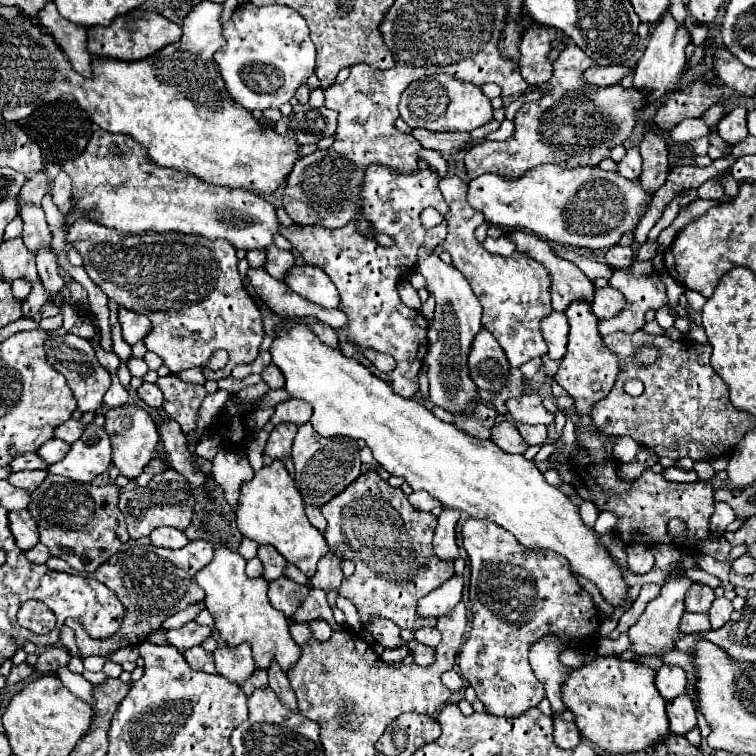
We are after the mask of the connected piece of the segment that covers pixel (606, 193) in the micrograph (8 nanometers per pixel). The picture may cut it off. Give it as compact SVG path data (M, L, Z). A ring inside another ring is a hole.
M542 165L526 171L518 179L484 173L468 183L468 203L484 213L490 225L524 229L560 245L586 247L592 251L614 247L626 231L638 225L650 201L652 195L642 189L640 181L632 183L600 167L562 169Z

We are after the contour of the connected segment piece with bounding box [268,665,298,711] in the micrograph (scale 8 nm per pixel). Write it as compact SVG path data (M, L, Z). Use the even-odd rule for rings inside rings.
M272 665L268 669L268 681L270 681L270 689L274 689L274 693L284 703L284 707L290 709L290 711L298 711L296 695L294 695L294 691L290 687L290 681L288 681L286 673L278 665Z

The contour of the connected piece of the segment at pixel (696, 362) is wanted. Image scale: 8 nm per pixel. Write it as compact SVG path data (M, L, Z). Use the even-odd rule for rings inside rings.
M642 329L632 335L612 333L604 337L604 343L620 359L620 373L610 395L592 409L594 425L602 433L628 435L654 449L660 457L676 461L680 457L706 461L730 455L744 433L754 427L752 415L732 407L724 381L710 367L712 347L708 343L698 345L692 339L672 341L666 335L650 335ZM646 343L658 347L660 359L650 367L638 367L634 361L634 349ZM628 379L640 379L644 383L644 393L640 397L624 393L624 383Z

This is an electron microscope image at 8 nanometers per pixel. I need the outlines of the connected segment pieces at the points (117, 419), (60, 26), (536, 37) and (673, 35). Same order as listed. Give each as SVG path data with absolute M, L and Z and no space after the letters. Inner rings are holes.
M122 405L110 409L106 413L106 433L110 435L110 443L112 443L112 463L128 479L138 477L142 469L148 465L148 461L152 459L158 443L158 429L150 413L138 405Z
M48 3L42 13L40 21L46 27L46 31L54 37L58 47L64 51L64 55L70 59L72 69L80 73L82 77L92 77L92 57L86 49L86 29L66 21L54 3Z
M530 27L520 41L520 73L528 85L542 85L552 77L552 63L546 59L550 41L556 29L552 27Z
M666 11L662 15L660 23L656 25L654 33L650 35L650 43L648 43L648 47L646 47L642 59L638 61L638 67L634 71L634 87L646 89L644 93L646 93L646 97L648 97L650 103L656 101L656 99L660 99L662 95L666 95L668 91L672 91L678 85L678 81L682 77L682 69L686 65L684 49L686 49L686 45L690 41L692 41L690 31L686 27L678 25L676 19Z

